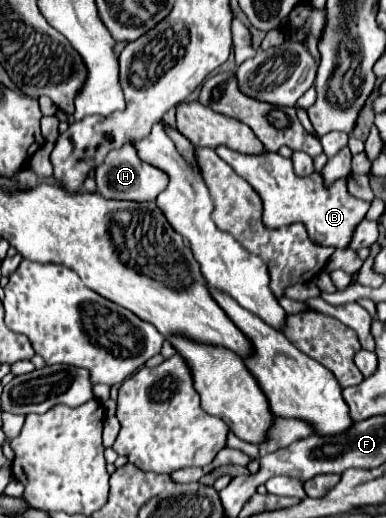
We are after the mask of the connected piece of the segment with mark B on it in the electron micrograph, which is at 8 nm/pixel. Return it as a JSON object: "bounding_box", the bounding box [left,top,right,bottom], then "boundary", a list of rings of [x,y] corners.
{"bounding_box":[217,147,369,249],"boundary":[[[217,147],[217,155],[229,163],[237,175],[241,175],[261,197],[263,201],[263,221],[267,227],[285,227],[293,221],[301,221],[307,227],[309,237],[319,245],[345,249],[353,229],[369,211],[369,203],[355,199],[347,193],[345,179],[333,183],[331,187],[323,185],[319,173],[309,177],[297,177],[293,173],[291,159],[281,157],[279,153],[259,153],[259,155],[243,155],[229,147]]]}

